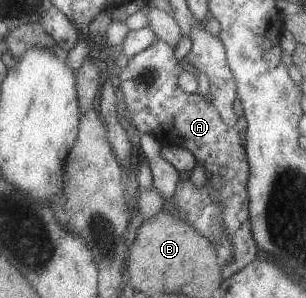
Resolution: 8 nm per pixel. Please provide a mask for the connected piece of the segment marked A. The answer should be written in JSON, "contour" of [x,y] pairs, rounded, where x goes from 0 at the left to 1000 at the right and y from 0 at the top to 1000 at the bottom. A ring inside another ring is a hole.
{"contour":[[[507,134],[497,154],[487,154],[477,168],[454,174],[448,185],[438,185],[431,195],[422,198],[418,215],[412,225],[395,228],[389,255],[382,268],[392,279],[395,309],[402,312],[405,326],[405,349],[402,366],[395,369],[402,389],[422,393],[418,419],[448,430],[458,446],[467,450],[493,450],[503,453],[533,490],[578,490],[588,497],[605,497],[618,510],[624,510],[644,540],[647,550],[663,557],[667,577],[673,581],[676,594],[676,628],[683,628],[686,654],[699,654],[699,668],[719,685],[719,718],[732,732],[732,745],[725,748],[725,762],[732,765],[732,782],[745,792],[755,805],[761,842],[758,842],[758,866],[725,896],[725,930],[735,943],[748,936],[765,916],[788,909],[810,883],[833,876],[846,856],[853,856],[850,836],[840,829],[833,799],[824,785],[824,755],[817,738],[817,721],[810,711],[810,601],[817,591],[817,560],[807,540],[804,523],[804,487],[797,466],[788,466],[788,453],[775,443],[778,430],[755,433],[735,409],[732,399],[722,393],[722,383],[712,376],[712,366],[690,346],[683,326],[676,319],[644,315],[614,315],[601,299],[592,299],[592,289],[582,275],[582,258],[592,252],[592,242],[608,228],[598,208],[578,201],[572,195],[569,158],[552,151],[542,138],[533,134]]]}

